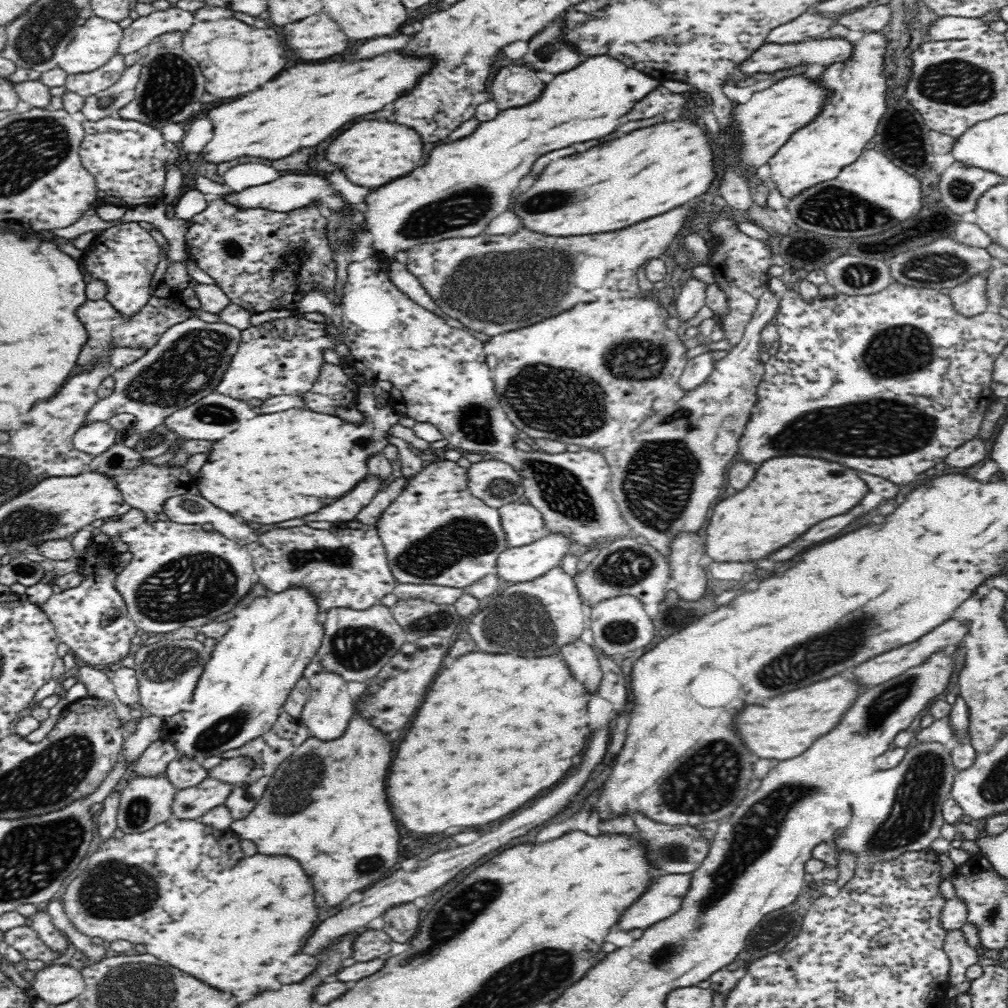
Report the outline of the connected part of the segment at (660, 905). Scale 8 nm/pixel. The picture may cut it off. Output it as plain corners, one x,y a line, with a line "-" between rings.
692,873
654,877
645,894
623,912
617,928
628,932
633,928
647,929
659,920
672,916
688,892

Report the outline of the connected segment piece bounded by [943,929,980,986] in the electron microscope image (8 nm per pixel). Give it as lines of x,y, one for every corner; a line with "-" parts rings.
958,929
947,932
943,949
946,951
950,961
947,985
962,984
962,982
968,980
966,978
968,967
980,960
977,947
970,947
970,944
966,941
964,932

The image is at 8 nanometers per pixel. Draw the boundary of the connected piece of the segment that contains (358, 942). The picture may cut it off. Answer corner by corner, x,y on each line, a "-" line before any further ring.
366,929
362,931
357,936
357,939
353,940
351,962
368,962
378,958
380,954
390,953
392,941
392,938
382,929

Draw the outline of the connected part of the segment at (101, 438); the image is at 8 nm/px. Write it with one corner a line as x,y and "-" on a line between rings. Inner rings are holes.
92,421
82,425
72,437
76,449
98,456
116,442
116,421

